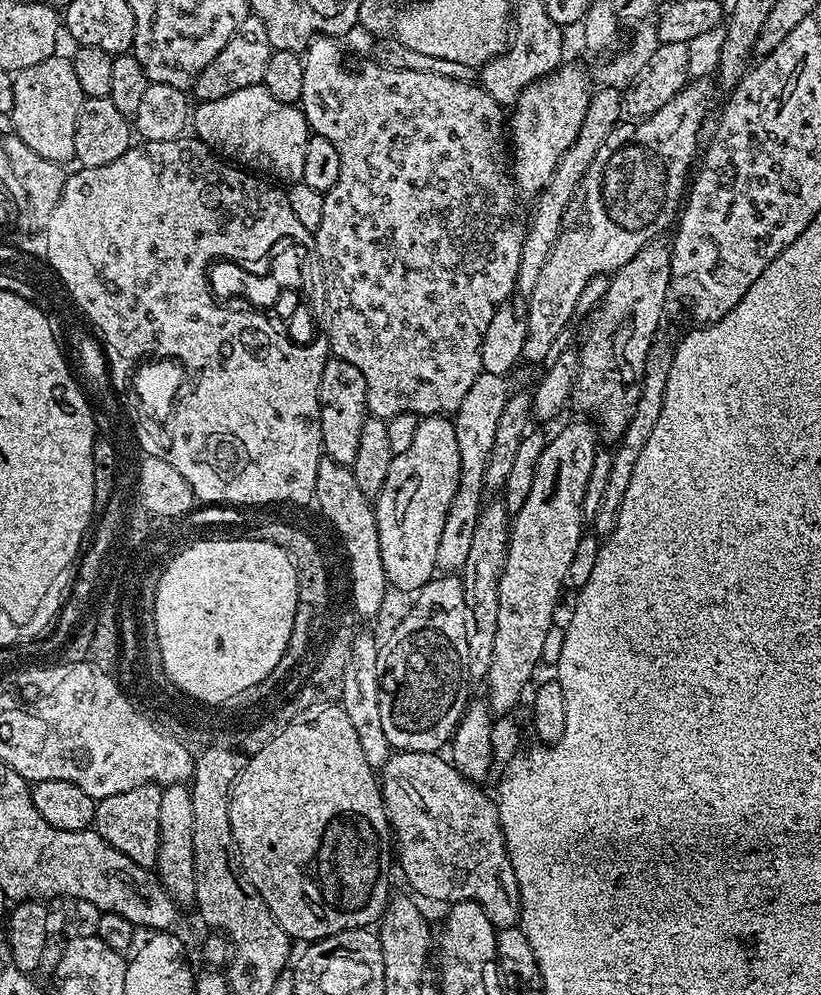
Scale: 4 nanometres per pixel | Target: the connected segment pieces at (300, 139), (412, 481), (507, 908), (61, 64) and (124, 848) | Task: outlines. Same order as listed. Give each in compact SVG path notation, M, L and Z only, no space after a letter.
M263 84L234 90L234 94L226 94L226 98L199 101L191 109L190 128L191 131L196 131L193 132L195 139L207 144L217 156L235 162L253 173L263 174L276 182L300 182L304 179L302 165L306 159L306 142L310 129L303 111L296 104L278 102L278 98L274 98L274 94L270 94L270 90Z
M447 415L426 416L419 421L420 424L412 432L412 441L408 444L408 452L397 451L390 462L390 474L386 474L386 482L382 486L378 499L375 501L376 526L378 528L378 546L381 550L382 570L386 572L386 578L393 589L401 588L404 592L415 593L433 579L437 571L436 555L438 554L438 542L442 539L442 526L446 526L446 510L450 510L450 502L454 502L454 492L458 490L460 478L460 458L458 456L458 438L456 437L455 423Z
M393 751L389 755L385 764L378 769L378 779L380 782L380 793L384 799L384 808L388 812L388 823L391 831L394 833L394 856L400 859L400 868L404 871L404 876L408 879L408 884L413 888L411 891L417 897L425 896L428 900L441 900L444 906L451 906L462 902L463 900L477 900L486 910L486 918L490 918L492 925L497 930L501 928L515 928L520 923L520 898L522 889L518 886L518 878L514 874L514 864L510 862L508 857L508 846L502 834L502 826L500 825L500 810L495 799L492 800L483 792L479 783L467 780L453 766L451 759L445 758L443 755L435 752L402 752Z
M57 54L30 66L14 76L14 106L10 113L11 131L34 154L42 154L50 162L64 166L74 157L74 126L78 126L78 110L86 99L67 55Z
M159 784L134 786L122 794L114 794L96 801L92 823L97 836L113 848L130 858L138 866L149 870L156 867L158 852L158 813L162 806L162 788Z

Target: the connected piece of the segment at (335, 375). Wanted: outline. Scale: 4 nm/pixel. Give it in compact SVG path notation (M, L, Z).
M330 358L322 366L317 398L321 410L321 446L323 455L339 464L352 465L358 452L358 437L369 415L366 402L366 378L350 362Z

